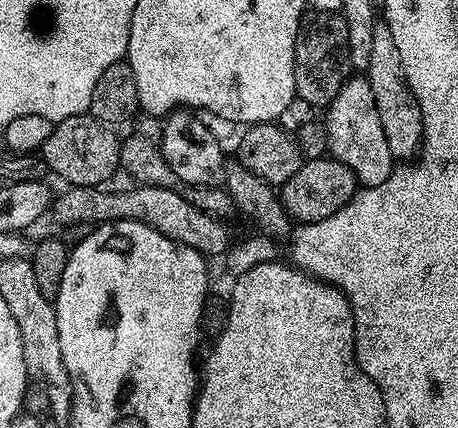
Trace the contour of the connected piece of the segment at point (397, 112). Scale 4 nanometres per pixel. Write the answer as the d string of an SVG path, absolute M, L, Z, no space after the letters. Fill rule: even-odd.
M379 23L375 27L371 39L371 59L364 74L375 95L375 108L379 110L379 120L383 123L383 135L387 135L391 155L401 163L416 158L425 139L423 111L403 75L403 59L399 59L399 47L395 47L395 35L391 35L388 24Z

